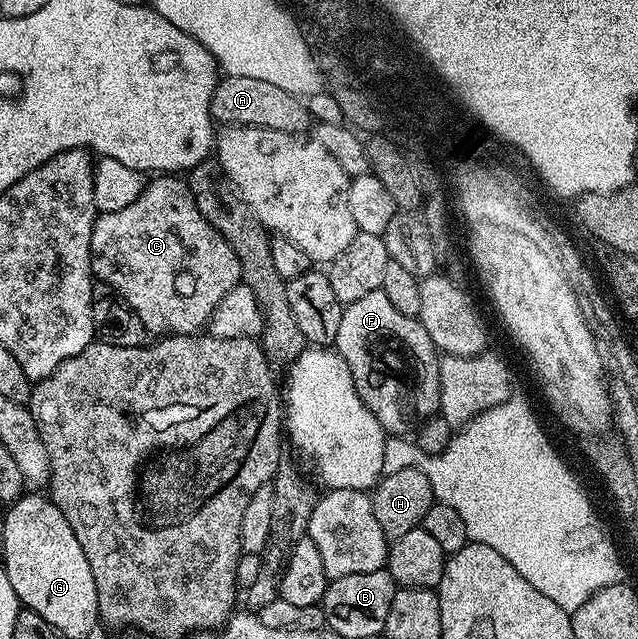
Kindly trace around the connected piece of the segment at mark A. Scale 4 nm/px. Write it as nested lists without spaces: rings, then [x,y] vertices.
[[[244,75],[223,76],[213,91],[210,116],[222,125],[263,126],[265,129],[284,131],[286,134],[305,134],[312,125],[312,118],[301,98],[284,91],[264,79]]]

